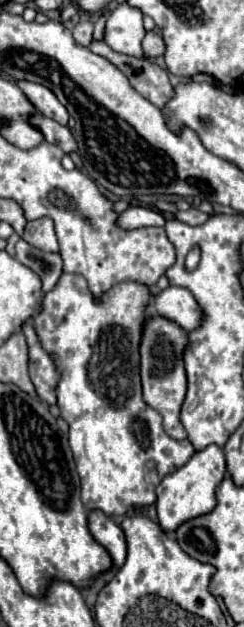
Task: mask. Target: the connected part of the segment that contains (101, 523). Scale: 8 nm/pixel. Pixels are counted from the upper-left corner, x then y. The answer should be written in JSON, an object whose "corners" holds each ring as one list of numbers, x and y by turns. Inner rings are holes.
{"corners":[[95,509,89,513,89,531,109,551,113,565,121,567,127,557,127,543,125,543,123,529,103,511]]}

